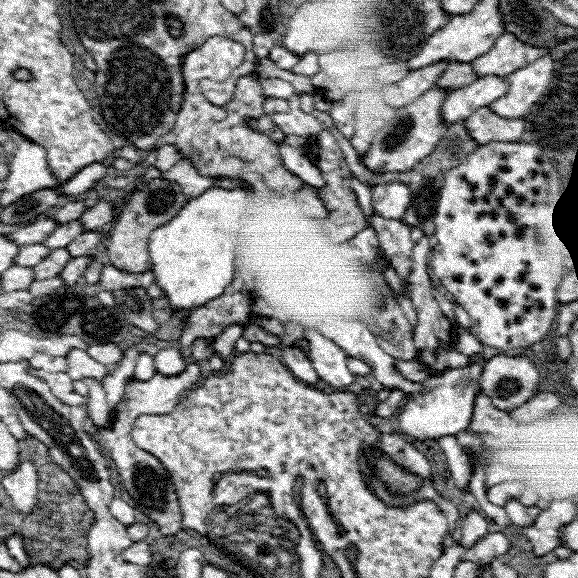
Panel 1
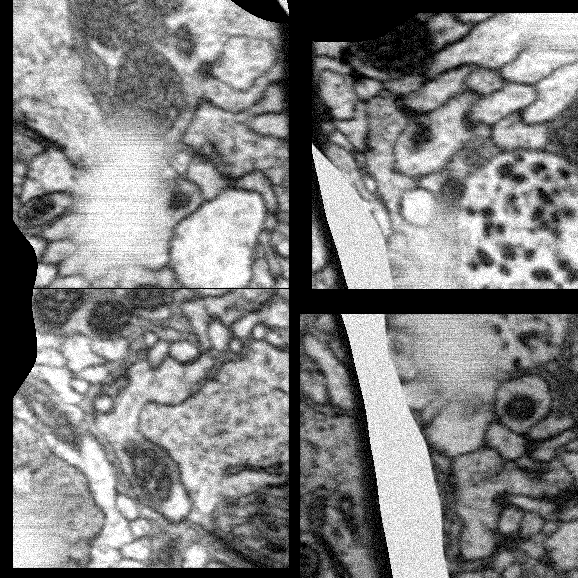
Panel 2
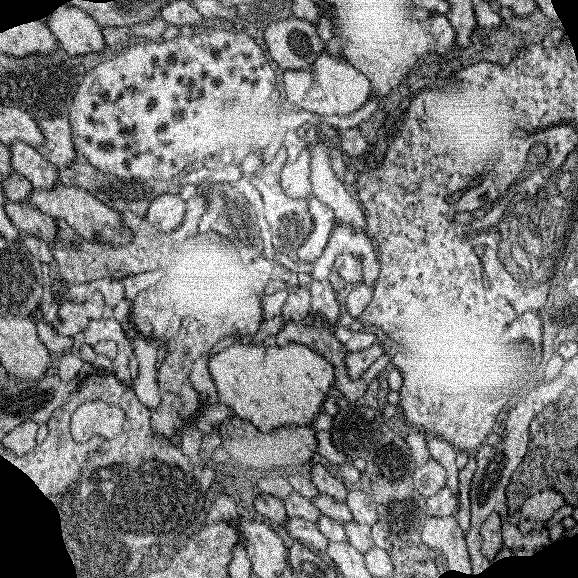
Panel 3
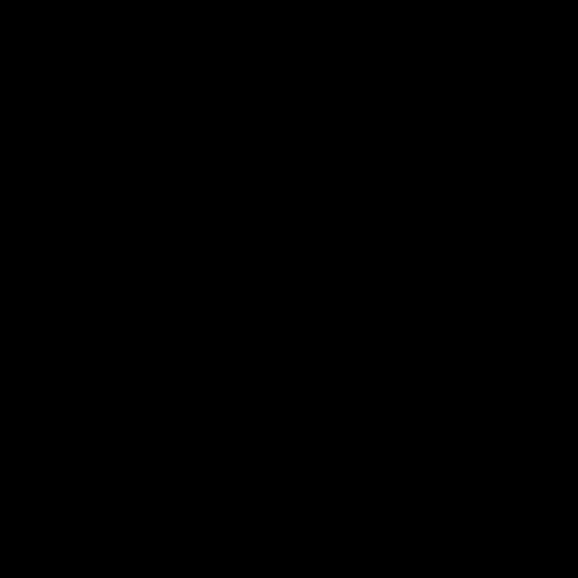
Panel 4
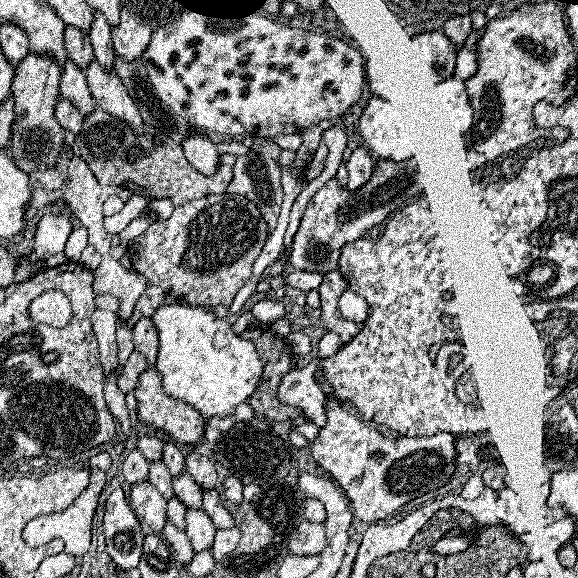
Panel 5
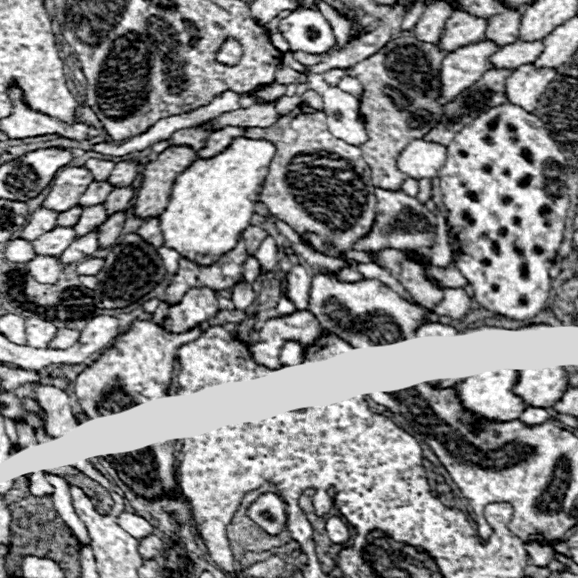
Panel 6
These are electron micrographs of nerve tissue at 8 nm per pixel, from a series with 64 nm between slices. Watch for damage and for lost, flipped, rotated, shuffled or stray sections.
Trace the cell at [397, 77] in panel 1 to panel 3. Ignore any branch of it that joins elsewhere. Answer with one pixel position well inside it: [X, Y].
[42, 251]

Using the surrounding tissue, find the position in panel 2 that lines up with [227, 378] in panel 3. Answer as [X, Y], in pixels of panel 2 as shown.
[241, 204]

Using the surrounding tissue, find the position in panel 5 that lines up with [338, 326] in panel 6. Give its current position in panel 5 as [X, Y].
[338, 254]

